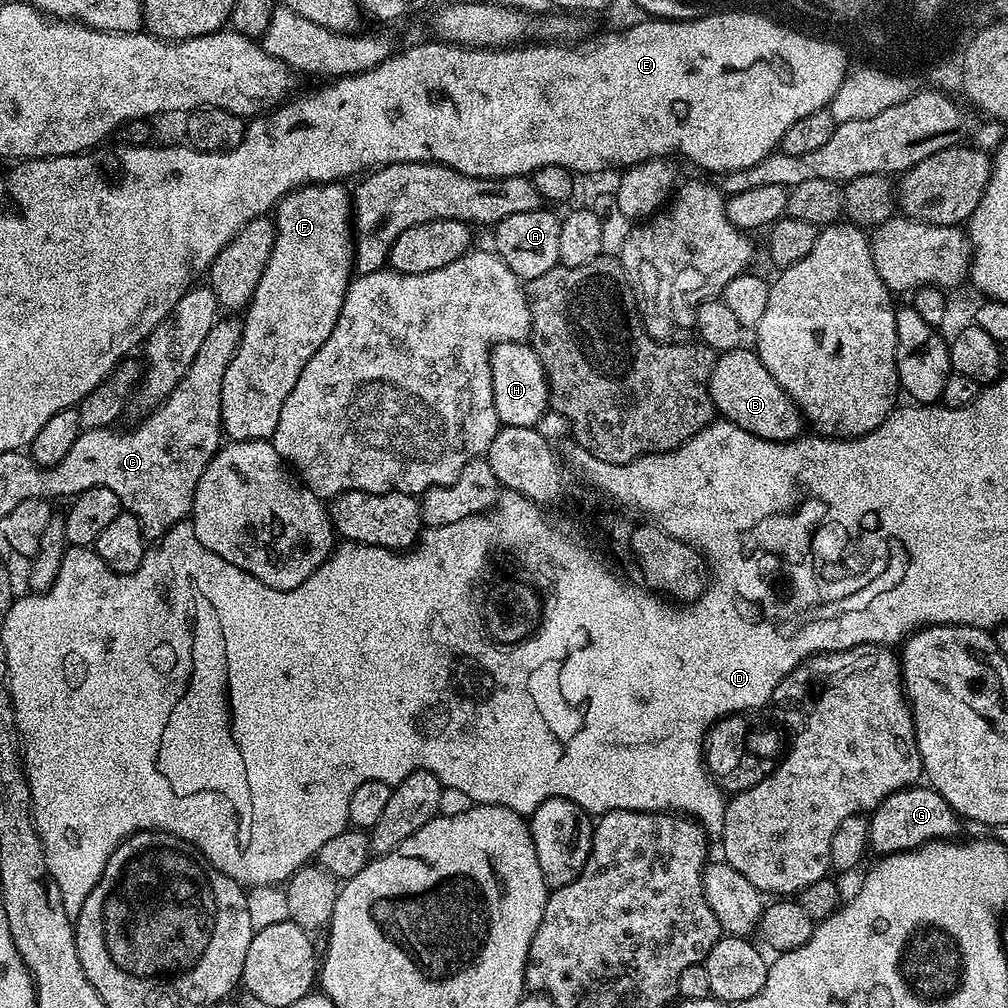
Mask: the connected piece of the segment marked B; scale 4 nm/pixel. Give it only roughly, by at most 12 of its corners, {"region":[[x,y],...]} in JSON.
{"region":[[751,347],[717,355],[708,383],[723,419],[763,440],[806,421]]}

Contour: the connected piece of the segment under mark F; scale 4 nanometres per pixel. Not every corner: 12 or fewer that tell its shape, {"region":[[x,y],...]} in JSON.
{"region":[[306,184],[222,378],[229,441],[266,440],[354,276],[354,200]]}

